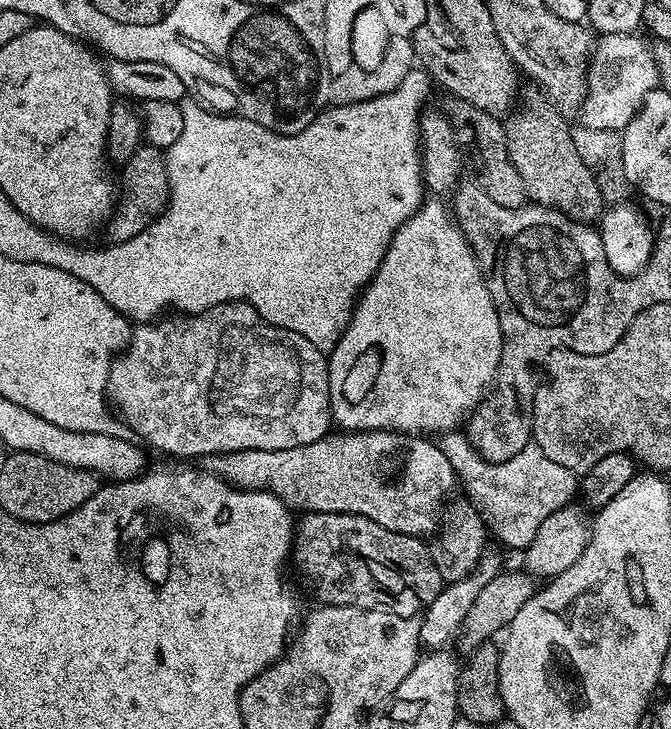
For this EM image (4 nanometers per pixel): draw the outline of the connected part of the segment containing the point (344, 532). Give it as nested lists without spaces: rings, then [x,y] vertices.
[[[309,512],[301,515],[294,528],[290,556],[294,564],[296,560],[301,578],[316,591],[321,605],[385,608],[399,616],[416,618],[430,606],[430,602],[434,602],[434,598],[438,598],[440,589],[446,584],[438,574],[438,566],[434,566],[429,545],[421,537],[386,530],[386,526],[378,526],[378,522],[356,516],[353,512]]]

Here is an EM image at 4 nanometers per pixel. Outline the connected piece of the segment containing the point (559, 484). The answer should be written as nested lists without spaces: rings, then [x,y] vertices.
[[[453,430],[443,433],[438,443],[442,454],[450,460],[457,481],[468,491],[467,499],[481,513],[489,514],[492,524],[496,527],[499,540],[510,548],[523,550],[534,540],[541,523],[554,512],[555,509],[565,507],[572,494],[577,493],[578,482],[575,473],[555,464],[542,464],[544,476],[550,478],[546,482],[528,482],[528,450],[524,454],[518,452],[513,458],[502,463],[491,463],[483,460],[471,444],[463,431]]]

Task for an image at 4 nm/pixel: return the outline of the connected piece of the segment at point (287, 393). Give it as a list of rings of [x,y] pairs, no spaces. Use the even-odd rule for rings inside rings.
[[[243,302],[219,304],[213,308],[207,308],[204,312],[195,314],[172,314],[169,316],[172,316],[169,320],[160,318],[155,322],[141,323],[133,331],[132,337],[128,339],[128,346],[124,349],[122,355],[113,359],[108,371],[107,403],[115,409],[119,419],[127,427],[129,424],[141,436],[139,439],[145,445],[153,444],[158,451],[169,452],[172,456],[203,458],[217,452],[240,452],[243,448],[293,448],[294,446],[309,444],[329,435],[334,421],[332,407],[330,406],[328,361],[325,353],[317,350],[302,334],[291,332],[285,328],[275,328],[274,325],[268,324],[261,318],[249,304]]]

